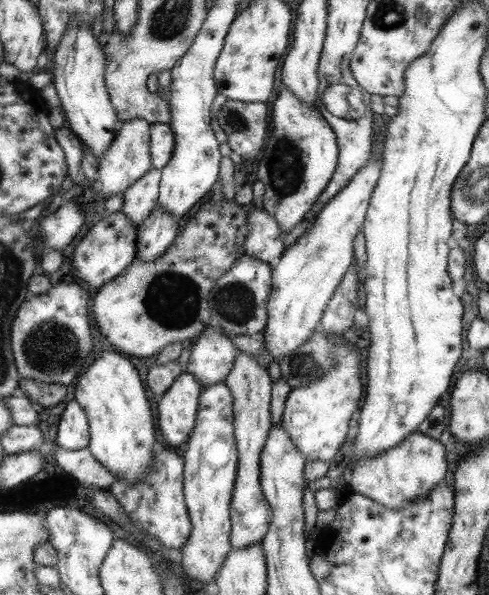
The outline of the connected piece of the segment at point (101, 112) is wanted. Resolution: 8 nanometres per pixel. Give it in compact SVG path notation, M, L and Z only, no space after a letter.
M75 18L65 24L65 32L61 37L59 45L53 51L52 69L48 72L52 74L51 82L65 113L67 127L97 159L105 152L105 148L109 148L109 142L118 129L117 115L109 103L103 81L105 56L90 27L79 24Z

